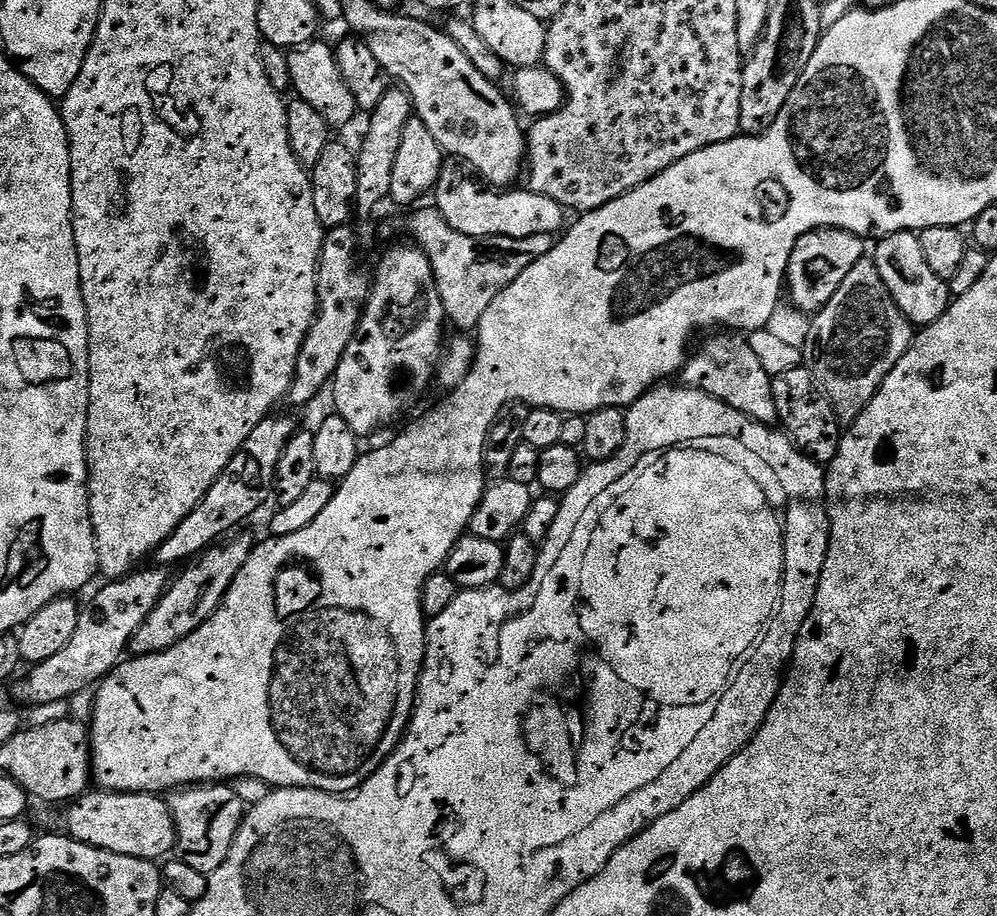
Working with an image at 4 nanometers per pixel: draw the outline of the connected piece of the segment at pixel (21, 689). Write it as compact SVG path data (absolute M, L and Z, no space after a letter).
M141 567L121 576L119 580L104 582L89 598L88 605L85 603L81 607L78 627L67 646L60 653L54 654L54 658L46 658L46 662L31 665L27 669L28 677L25 680L15 681L16 696L25 706L71 701L72 696L79 692L99 685L125 659L138 626L142 626L142 622L150 618L154 606L163 598L170 583L167 567L151 567Z

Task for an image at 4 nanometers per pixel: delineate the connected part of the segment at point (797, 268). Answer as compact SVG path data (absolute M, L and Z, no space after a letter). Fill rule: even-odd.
M815 228L810 234L798 238L788 263L786 277L786 286L790 292L792 290L795 305L807 314L815 314L824 308L826 302L830 302L830 298L834 298L834 294L838 294L838 286L842 286L842 282L846 282L846 274L850 274L850 270L854 270L854 266L858 266L858 262L865 259L864 244L865 241L861 237L842 228Z

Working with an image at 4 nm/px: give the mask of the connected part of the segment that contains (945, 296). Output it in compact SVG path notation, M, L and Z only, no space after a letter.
M915 231L895 232L883 237L874 253L878 272L890 290L894 302L906 314L913 325L933 324L942 314L946 314L950 303L950 288L942 277L934 274L930 262L926 262L926 254L922 250L922 242Z

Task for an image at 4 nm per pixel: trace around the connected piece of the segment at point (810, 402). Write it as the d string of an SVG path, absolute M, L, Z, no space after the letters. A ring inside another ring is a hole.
M808 366L786 368L773 375L774 406L780 415L779 423L783 431L792 437L797 448L817 464L827 466L834 454L838 454L842 422L830 398L820 387L815 371L811 367L806 367Z

